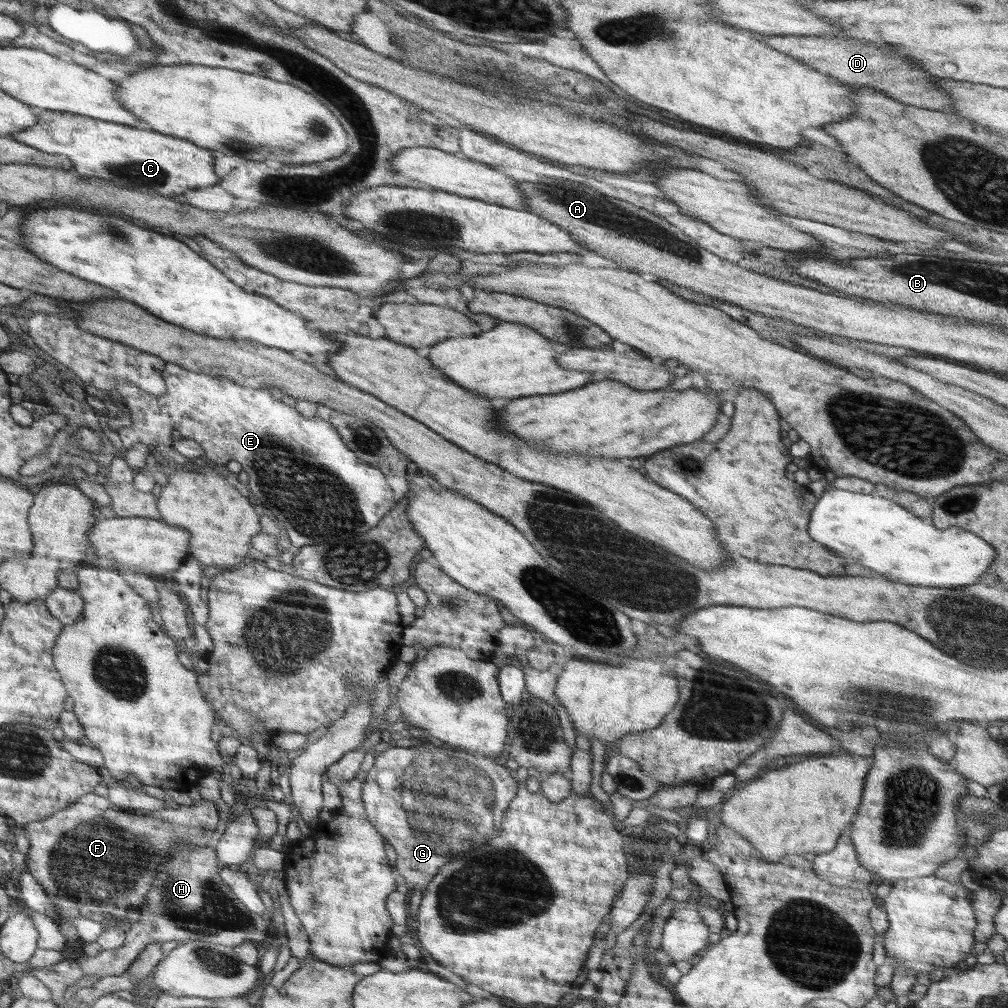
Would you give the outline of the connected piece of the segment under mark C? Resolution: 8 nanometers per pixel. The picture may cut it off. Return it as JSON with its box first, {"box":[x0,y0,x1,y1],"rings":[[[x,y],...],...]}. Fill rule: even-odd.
{"box":[11,110,221,196],"rings":[[[43,110],[38,115],[42,117],[34,126],[12,133],[11,137],[42,152],[67,156],[80,176],[122,182],[142,192],[158,192],[164,196],[221,181],[212,170],[214,158],[210,152],[192,141],[68,112]]]}

